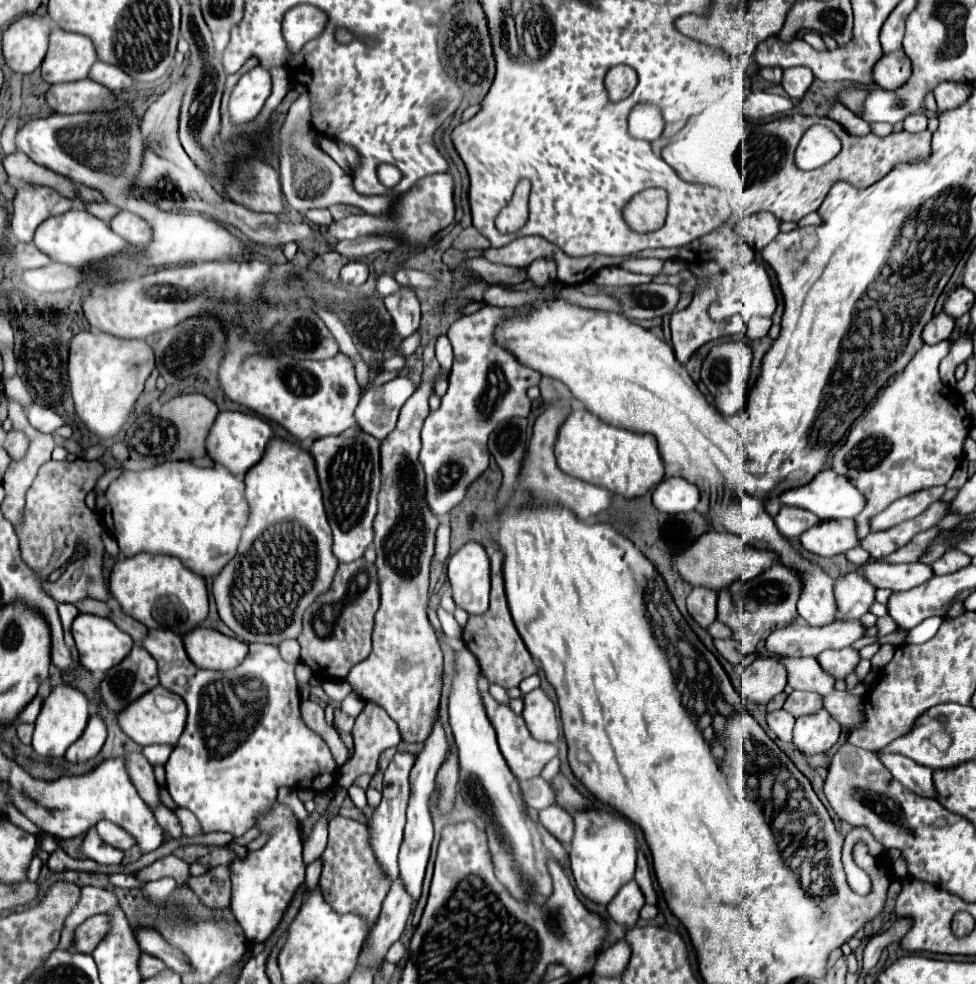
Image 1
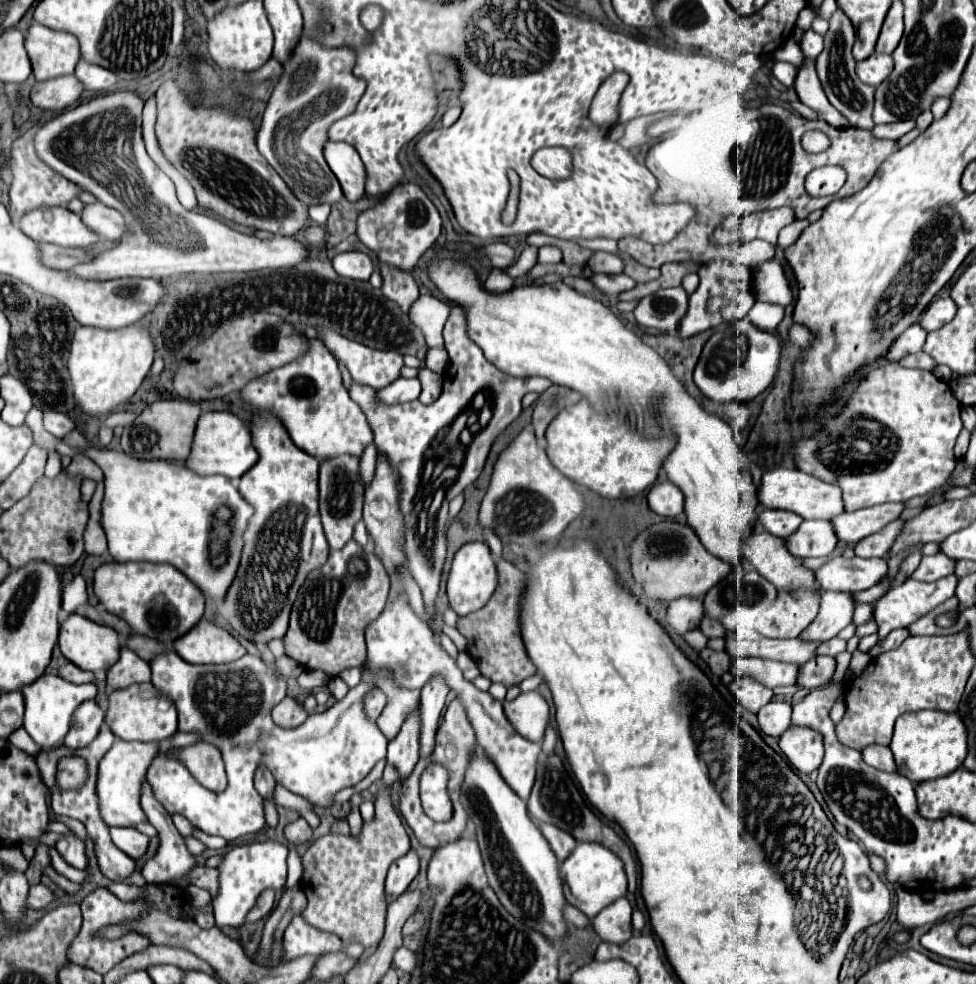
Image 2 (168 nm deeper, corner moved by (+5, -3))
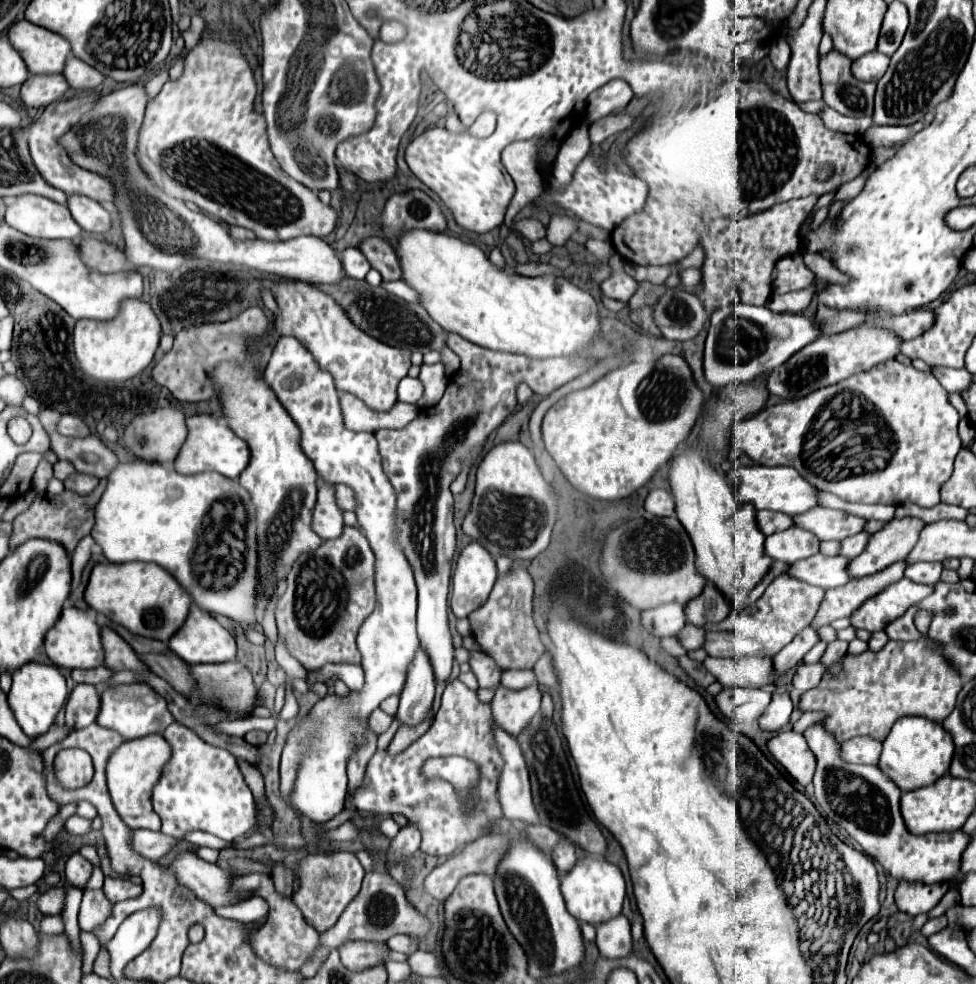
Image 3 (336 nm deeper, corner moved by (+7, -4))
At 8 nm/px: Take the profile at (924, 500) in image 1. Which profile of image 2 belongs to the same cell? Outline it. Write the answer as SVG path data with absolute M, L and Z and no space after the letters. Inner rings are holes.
M885 503L885 505L875 505L869 509L859 509L855 513L837 515L831 519L831 523L839 539L857 543L863 537L869 537L881 531L887 523L901 517L903 509L905 509L905 503Z

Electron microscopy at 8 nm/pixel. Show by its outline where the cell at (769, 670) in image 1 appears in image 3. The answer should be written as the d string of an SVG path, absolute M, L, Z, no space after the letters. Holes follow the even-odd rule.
M725 688L715 696L715 704L725 714L725 718L733 718L733 728L757 742L763 752L769 736L759 728L757 720L765 712L769 702L771 692L765 688Z

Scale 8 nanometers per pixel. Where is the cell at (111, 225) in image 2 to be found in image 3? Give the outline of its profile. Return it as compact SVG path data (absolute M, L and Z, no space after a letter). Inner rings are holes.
M67 196L67 208L75 222L89 234L103 234L111 226L111 214L87 196Z

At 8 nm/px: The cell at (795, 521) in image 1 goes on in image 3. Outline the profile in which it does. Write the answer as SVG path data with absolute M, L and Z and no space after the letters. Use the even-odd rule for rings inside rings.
M759 510L755 518L757 518L759 530L761 530L765 536L775 534L775 532L779 532L779 530L785 530L785 528L791 528L791 526L793 526L791 516L787 516L787 514L783 514L783 512Z

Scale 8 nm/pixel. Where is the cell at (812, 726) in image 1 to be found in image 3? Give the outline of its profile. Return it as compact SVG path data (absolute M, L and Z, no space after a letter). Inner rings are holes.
M779 732L767 742L769 752L773 758L791 774L791 778L807 786L813 780L815 774L815 756L807 746L807 740L803 734L797 732Z

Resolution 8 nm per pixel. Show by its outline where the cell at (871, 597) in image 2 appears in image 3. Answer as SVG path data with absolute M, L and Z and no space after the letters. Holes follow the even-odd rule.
M895 562L889 568L885 568L883 572L851 580L851 584L845 584L841 588L827 590L825 598L821 602L821 608L811 622L811 628L821 628L837 618L851 616L853 610L859 608L869 596L881 592L885 586L893 584L895 580L901 580L903 572L905 572L905 564Z

